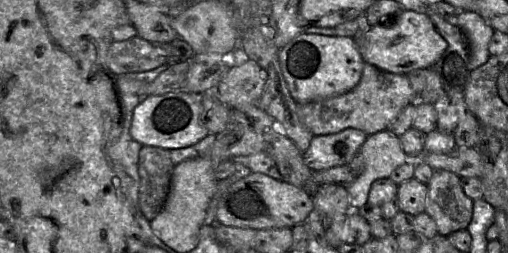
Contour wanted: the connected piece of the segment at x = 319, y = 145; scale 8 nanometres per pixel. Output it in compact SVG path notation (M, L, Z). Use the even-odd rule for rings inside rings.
M347 128L333 134L315 135L311 140L309 148L303 153L304 163L313 171L347 165L353 156L361 149L367 136L363 131L354 128Z

